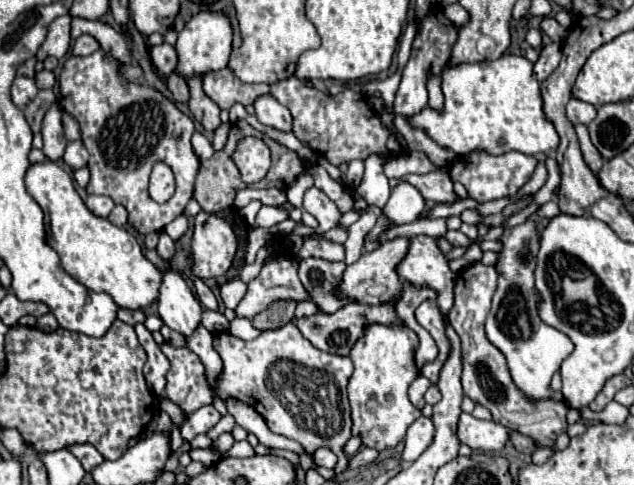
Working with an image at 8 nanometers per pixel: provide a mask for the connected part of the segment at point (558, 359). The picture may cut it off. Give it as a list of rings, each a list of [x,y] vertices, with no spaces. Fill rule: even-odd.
[[[526,221],[518,227],[506,229],[500,237],[504,249],[498,253],[498,289],[492,299],[492,309],[486,319],[486,337],[494,347],[502,351],[508,361],[514,385],[528,399],[554,399],[562,401],[562,393],[550,389],[552,375],[560,369],[562,361],[572,355],[574,343],[562,331],[546,325],[538,317],[536,291],[534,291],[534,267],[538,253],[538,229],[534,221]]]

